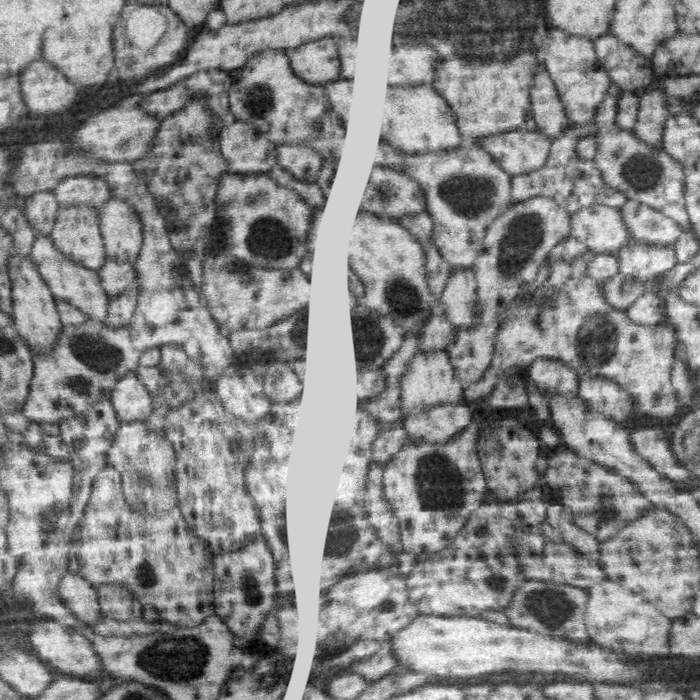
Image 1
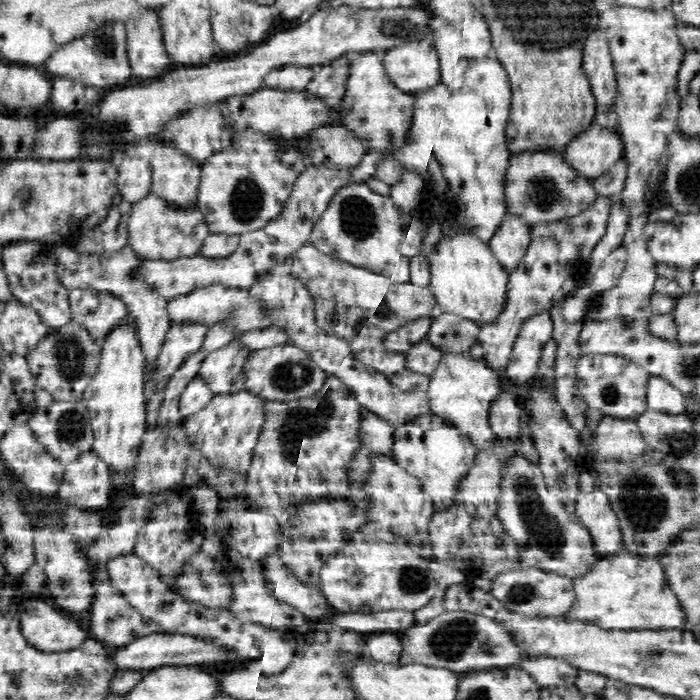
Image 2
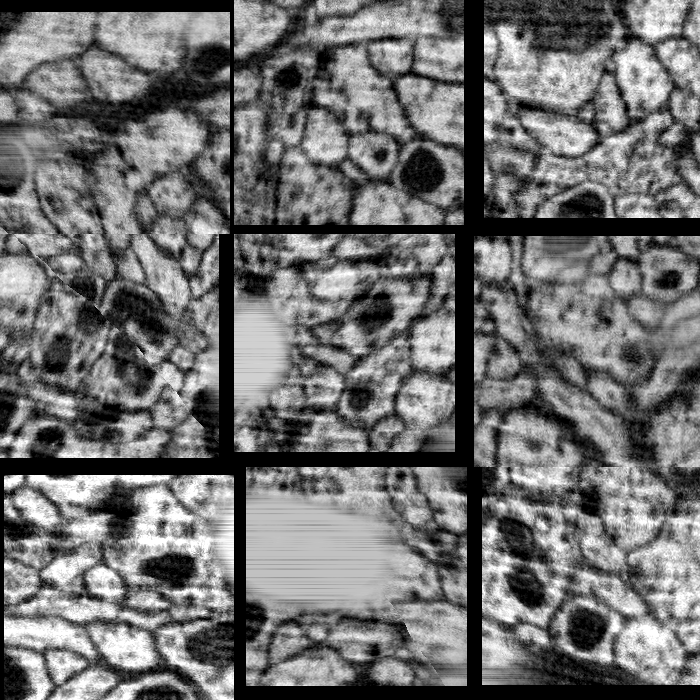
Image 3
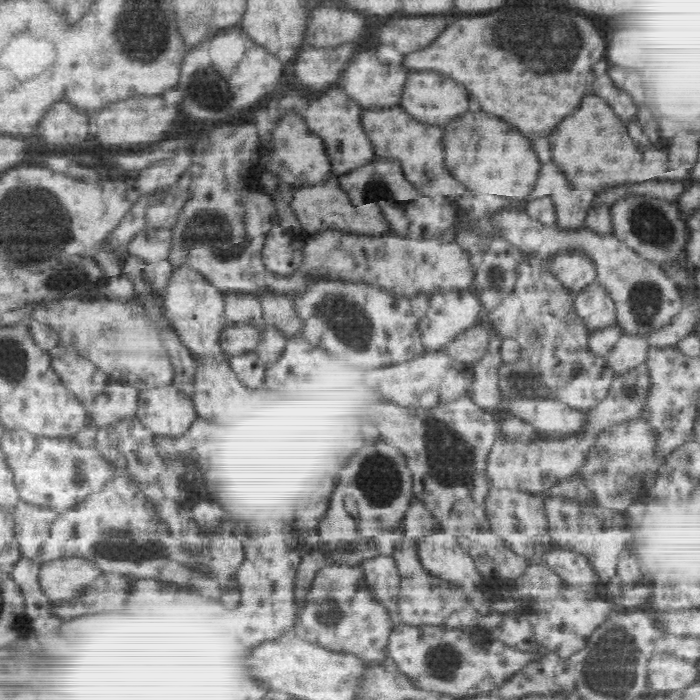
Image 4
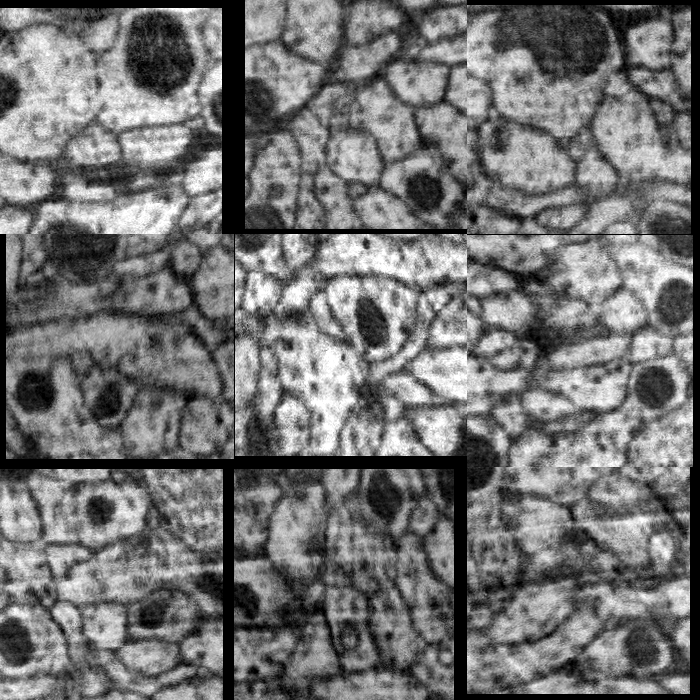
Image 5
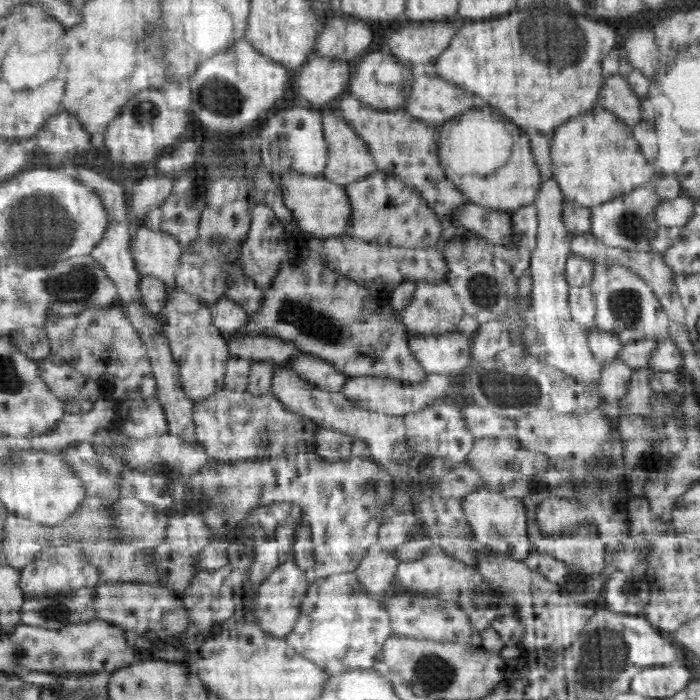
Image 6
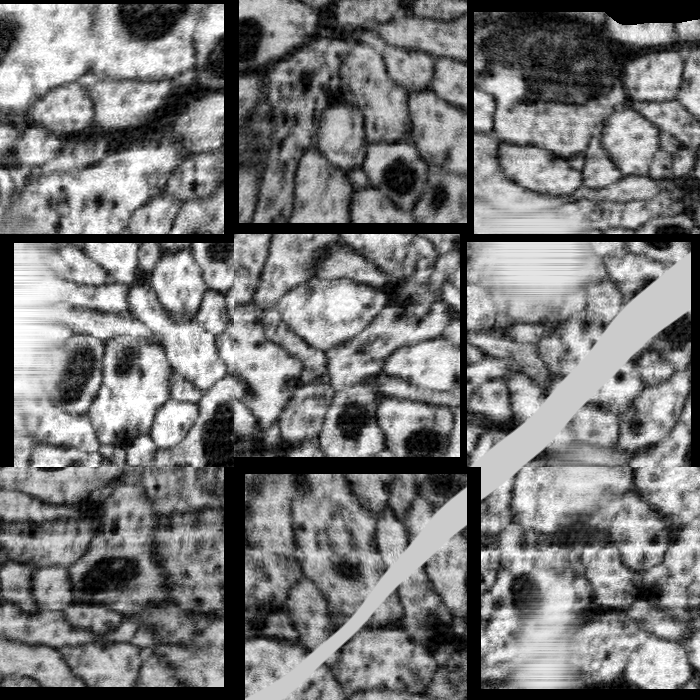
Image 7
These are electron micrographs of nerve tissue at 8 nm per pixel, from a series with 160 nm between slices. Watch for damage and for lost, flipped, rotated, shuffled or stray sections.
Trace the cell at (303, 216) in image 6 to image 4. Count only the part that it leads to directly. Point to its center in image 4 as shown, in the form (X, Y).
(326, 209)

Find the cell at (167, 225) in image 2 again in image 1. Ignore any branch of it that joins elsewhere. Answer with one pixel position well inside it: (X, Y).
(69, 282)

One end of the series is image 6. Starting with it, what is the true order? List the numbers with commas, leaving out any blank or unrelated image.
6, 4, 5, 7, 3, 1, 2

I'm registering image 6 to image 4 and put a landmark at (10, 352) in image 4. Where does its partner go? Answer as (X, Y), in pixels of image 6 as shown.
(0, 354)

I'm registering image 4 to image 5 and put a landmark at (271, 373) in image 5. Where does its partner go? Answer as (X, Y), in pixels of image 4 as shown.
(248, 374)

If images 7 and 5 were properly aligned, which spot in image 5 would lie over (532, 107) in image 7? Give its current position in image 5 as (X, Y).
(531, 84)

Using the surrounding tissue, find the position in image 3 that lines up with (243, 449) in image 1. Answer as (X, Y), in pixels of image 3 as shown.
(289, 430)

